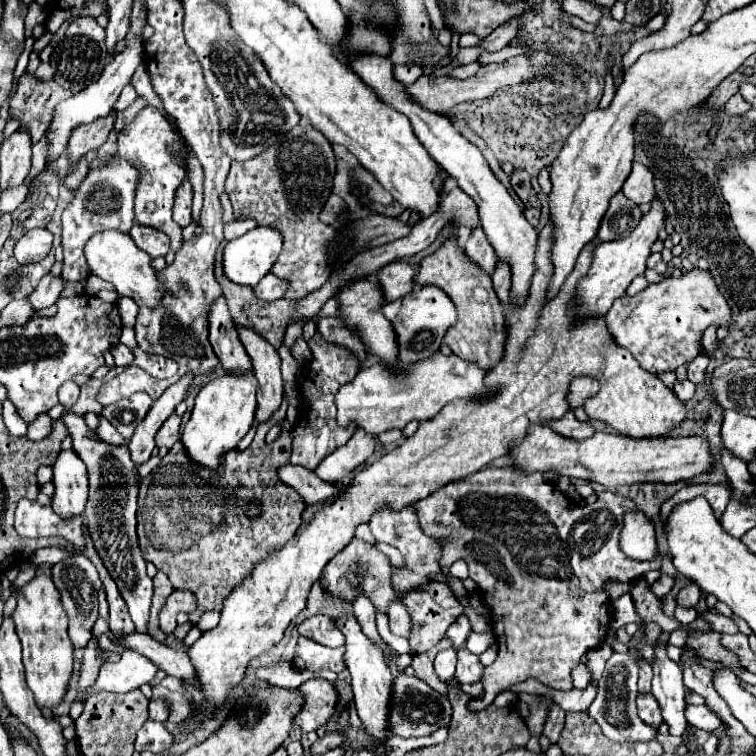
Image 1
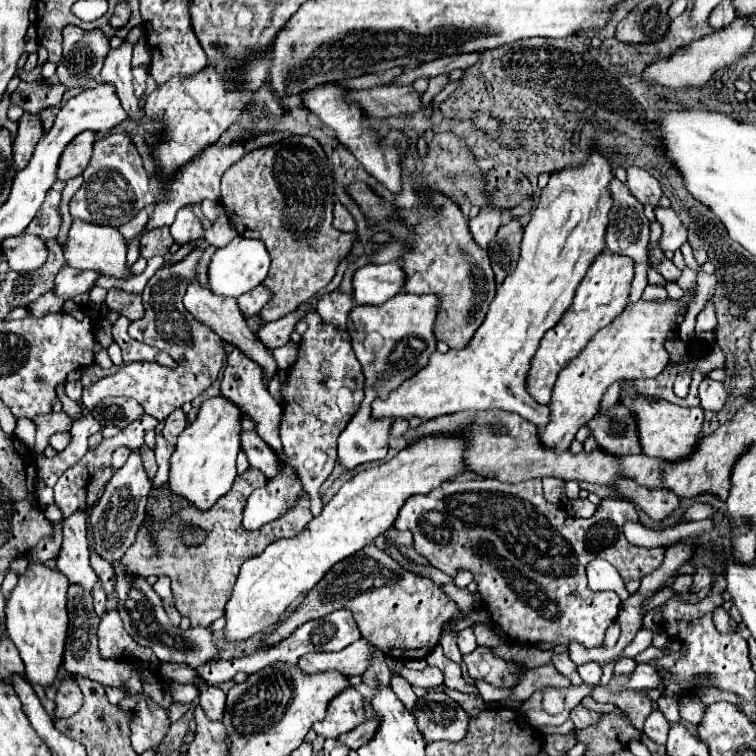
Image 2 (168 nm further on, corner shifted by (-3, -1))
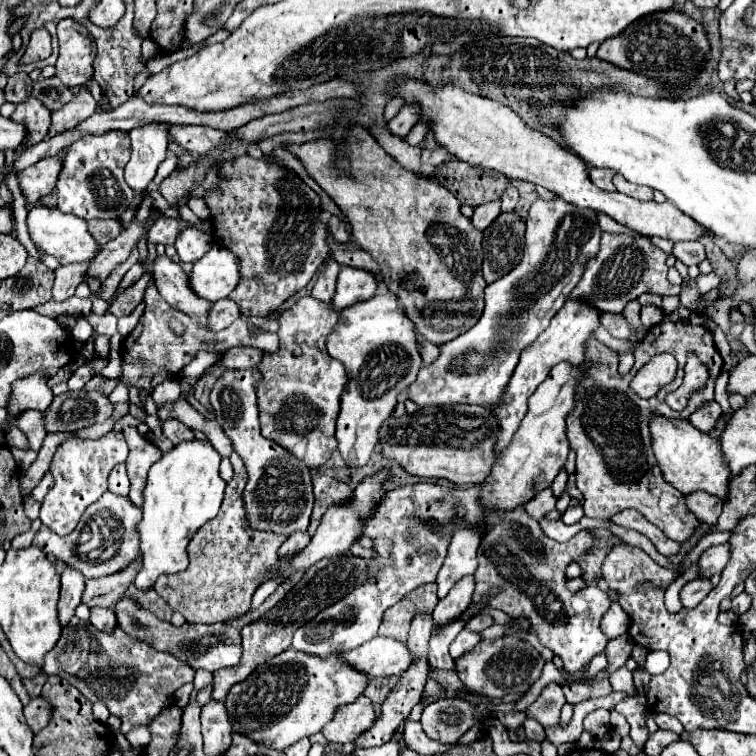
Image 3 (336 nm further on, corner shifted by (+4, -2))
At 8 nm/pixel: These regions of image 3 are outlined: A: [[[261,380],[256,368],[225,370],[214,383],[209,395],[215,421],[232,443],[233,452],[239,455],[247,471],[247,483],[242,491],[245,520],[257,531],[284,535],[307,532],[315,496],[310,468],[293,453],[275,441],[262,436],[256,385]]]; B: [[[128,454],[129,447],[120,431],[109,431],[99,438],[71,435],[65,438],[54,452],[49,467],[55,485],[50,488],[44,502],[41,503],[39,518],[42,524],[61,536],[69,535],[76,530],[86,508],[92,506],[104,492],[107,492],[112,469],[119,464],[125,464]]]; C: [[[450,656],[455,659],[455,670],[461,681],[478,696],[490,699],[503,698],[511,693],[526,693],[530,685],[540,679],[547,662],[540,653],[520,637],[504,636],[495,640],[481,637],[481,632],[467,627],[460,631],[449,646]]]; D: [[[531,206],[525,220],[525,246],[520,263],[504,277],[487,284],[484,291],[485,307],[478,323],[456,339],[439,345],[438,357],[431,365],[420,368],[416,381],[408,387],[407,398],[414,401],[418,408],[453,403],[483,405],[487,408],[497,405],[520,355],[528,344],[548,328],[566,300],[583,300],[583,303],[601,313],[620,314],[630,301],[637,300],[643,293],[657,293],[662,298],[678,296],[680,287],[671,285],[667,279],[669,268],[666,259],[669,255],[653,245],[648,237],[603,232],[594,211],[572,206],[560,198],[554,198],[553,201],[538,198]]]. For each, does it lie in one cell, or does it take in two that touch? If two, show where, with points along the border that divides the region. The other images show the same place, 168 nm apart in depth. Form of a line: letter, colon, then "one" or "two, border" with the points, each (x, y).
A: one
B: one
C: two, border (483, 640), (480, 640), (470, 650), (463, 652), (455, 660)
D: two, border (602, 231), (599, 249), (585, 263), (583, 272), (567, 299)

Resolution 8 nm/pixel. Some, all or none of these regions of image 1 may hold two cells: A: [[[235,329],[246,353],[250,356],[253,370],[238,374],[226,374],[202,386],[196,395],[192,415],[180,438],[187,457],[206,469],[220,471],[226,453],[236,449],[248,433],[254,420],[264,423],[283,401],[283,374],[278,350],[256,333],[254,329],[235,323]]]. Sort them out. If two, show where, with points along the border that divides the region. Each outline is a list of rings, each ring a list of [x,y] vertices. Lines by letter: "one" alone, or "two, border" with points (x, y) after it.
A: two, border (253, 370), (256, 381), (255, 419)

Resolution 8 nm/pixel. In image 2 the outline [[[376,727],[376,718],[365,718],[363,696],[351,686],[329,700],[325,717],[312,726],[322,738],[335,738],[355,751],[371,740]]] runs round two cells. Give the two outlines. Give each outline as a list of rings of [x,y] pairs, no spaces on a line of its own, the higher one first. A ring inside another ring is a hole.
[[[348,686],[329,700],[325,717],[315,722],[312,728],[324,739],[337,739],[364,721],[364,698],[355,687]]]
[[[373,717],[362,722],[362,724],[353,728],[353,730],[341,734],[337,737],[337,742],[357,751],[360,746],[365,745],[366,742],[371,740],[372,735],[375,735],[376,727],[377,721],[376,718]]]

